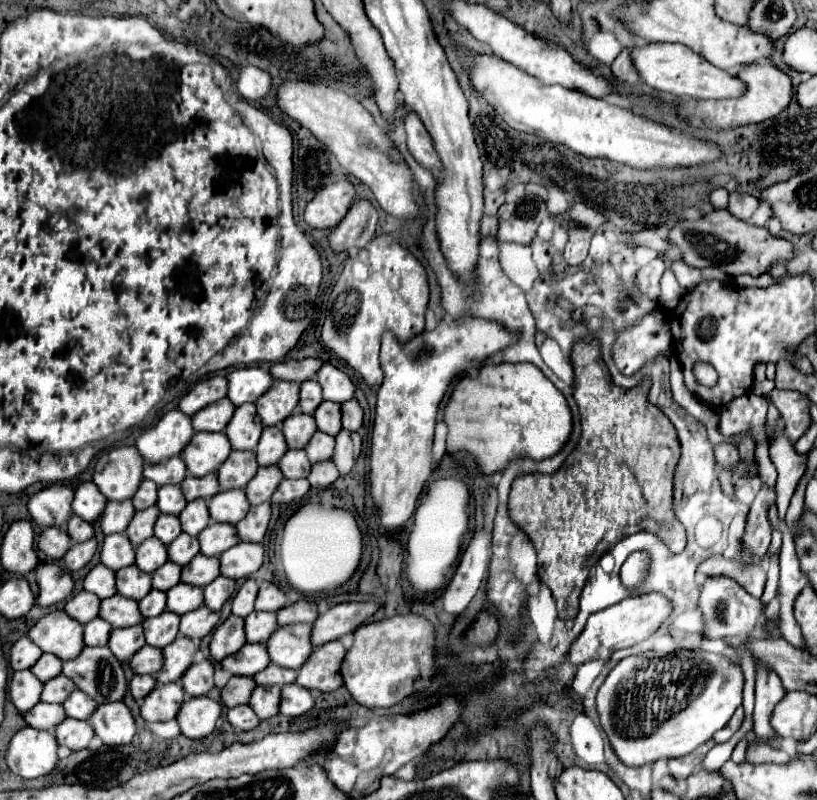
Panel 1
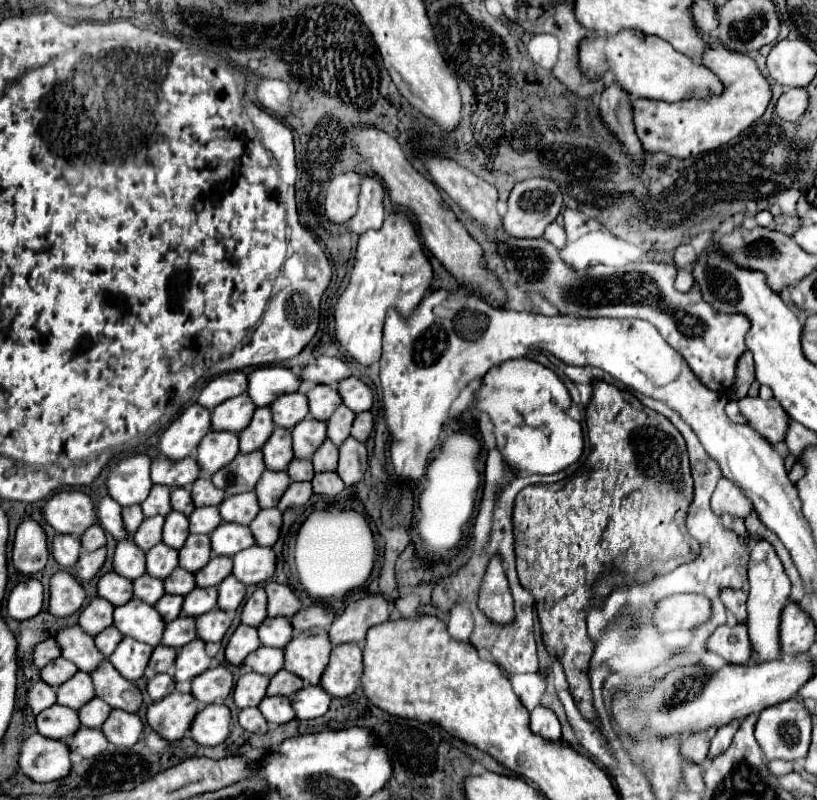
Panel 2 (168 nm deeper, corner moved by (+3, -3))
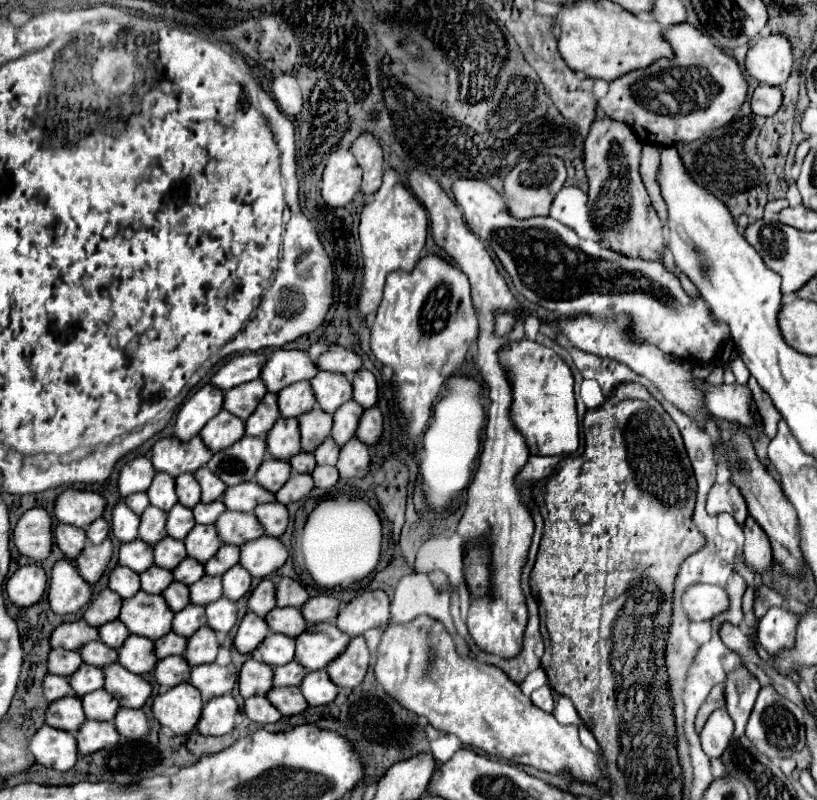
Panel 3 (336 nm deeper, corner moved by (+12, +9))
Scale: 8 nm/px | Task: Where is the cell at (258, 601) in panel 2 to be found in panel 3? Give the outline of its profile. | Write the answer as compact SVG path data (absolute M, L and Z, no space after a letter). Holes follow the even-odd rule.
M264 578L250 594L248 598L248 610L252 610L256 616L264 618L268 610L276 606L274 602L274 582L270 578Z

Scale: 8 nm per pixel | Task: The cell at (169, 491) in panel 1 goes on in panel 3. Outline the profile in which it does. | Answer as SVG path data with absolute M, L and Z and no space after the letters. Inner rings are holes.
M184 474L176 478L176 496L178 502L186 508L194 508L200 502L200 486L196 484L192 474Z

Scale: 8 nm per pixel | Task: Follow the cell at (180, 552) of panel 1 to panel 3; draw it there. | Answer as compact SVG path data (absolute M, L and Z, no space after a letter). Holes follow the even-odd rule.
M196 524L188 536L184 538L184 546L190 558L200 560L204 564L204 560L210 560L212 554L216 554L216 548L220 548L220 538L216 536L214 526L200 526Z

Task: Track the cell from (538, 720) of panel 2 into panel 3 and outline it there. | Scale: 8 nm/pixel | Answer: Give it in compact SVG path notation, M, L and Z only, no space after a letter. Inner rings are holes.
M544 684L544 686L542 686L542 688L538 688L536 692L532 692L530 700L532 700L532 704L534 704L534 706L538 706L538 708L540 708L540 710L544 710L544 712L552 712L552 708L554 708L552 690L550 690L550 686L548 686L548 684Z

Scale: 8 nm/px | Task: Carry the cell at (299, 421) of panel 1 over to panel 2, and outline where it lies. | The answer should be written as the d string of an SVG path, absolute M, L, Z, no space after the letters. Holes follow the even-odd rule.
M307 418L293 428L293 450L295 458L311 458L313 452L325 442L327 424L321 420Z

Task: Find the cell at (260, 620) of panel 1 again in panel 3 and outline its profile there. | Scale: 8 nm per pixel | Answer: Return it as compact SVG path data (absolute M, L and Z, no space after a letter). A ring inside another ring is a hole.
M274 608L264 618L272 632L280 632L284 636L298 636L306 628L306 620L300 616L298 608Z

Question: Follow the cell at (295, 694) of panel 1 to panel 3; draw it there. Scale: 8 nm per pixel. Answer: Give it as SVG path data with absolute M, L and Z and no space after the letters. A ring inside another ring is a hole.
M316 670L304 676L300 684L300 692L304 694L308 706L322 706L322 704L330 704L336 698L338 686L332 684L326 670Z

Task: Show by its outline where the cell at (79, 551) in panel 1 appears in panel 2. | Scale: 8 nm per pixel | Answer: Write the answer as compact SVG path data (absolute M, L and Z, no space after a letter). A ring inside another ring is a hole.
M105 548L95 550L95 552L83 552L79 556L75 572L77 572L79 578L83 578L85 582L89 582L89 580L93 580L99 574L101 566L105 564L105 560L107 560L107 550Z

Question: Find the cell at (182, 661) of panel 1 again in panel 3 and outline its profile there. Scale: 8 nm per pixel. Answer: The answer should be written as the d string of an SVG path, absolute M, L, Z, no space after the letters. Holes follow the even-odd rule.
M208 626L198 628L186 644L184 650L184 658L188 662L188 666L198 666L198 664L208 664L216 660L216 652L220 648L220 642L214 636L214 630Z

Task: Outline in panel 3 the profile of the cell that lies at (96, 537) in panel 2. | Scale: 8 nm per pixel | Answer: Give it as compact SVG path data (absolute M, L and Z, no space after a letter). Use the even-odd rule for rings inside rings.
M98 518L94 520L88 528L86 528L86 538L92 542L92 544L100 544L106 536L108 536L110 528L108 528L108 522L104 518Z

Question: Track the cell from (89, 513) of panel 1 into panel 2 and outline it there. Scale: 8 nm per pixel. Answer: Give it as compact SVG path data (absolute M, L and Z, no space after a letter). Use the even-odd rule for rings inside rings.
M109 496L101 498L99 504L95 506L95 512L97 512L99 524L115 540L127 540L127 538L131 538L131 534L125 532L125 524L121 522L121 506L113 498L109 498Z

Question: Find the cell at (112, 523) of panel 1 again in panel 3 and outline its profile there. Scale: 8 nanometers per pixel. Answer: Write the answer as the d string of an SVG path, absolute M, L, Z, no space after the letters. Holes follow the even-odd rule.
M132 494L132 496L126 496L124 502L126 502L126 506L128 506L134 514L140 516L140 514L144 512L144 508L148 506L148 496L144 496L144 494Z

